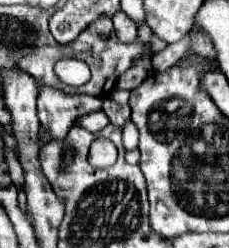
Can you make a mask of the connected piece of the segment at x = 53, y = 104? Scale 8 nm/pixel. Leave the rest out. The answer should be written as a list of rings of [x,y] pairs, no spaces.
[[[42,88],[38,94],[38,118],[40,126],[48,132],[50,140],[64,140],[74,120],[100,110],[102,98],[92,98],[86,94],[64,94],[54,88]]]

